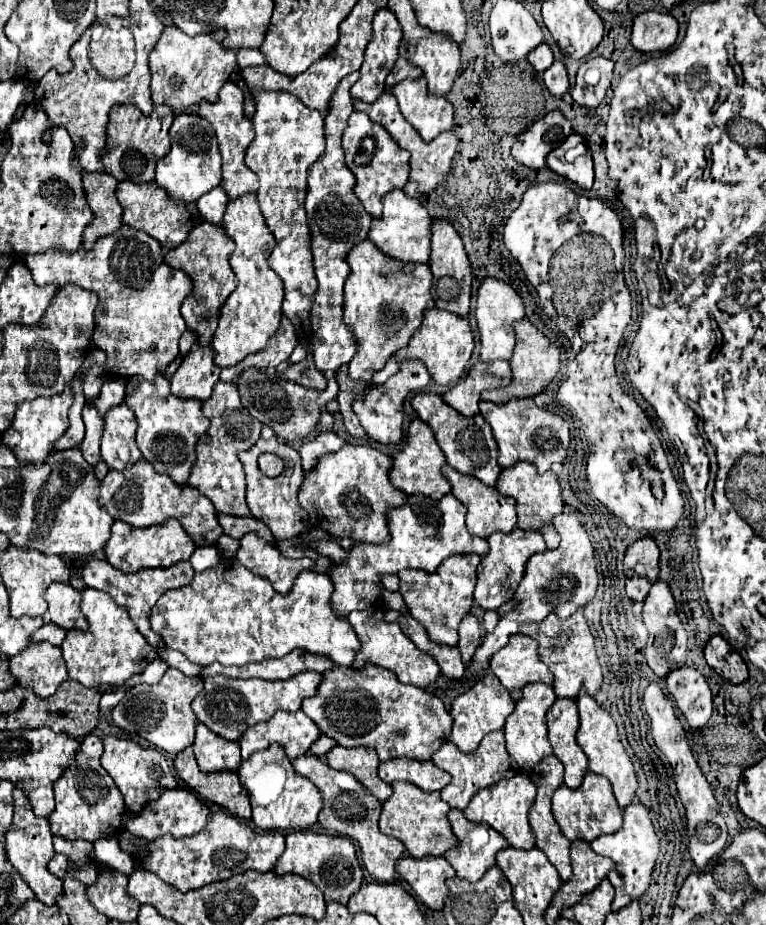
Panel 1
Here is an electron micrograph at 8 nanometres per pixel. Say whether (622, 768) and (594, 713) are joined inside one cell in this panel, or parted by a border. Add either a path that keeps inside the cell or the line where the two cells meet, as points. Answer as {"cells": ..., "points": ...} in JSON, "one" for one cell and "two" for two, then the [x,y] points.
{"cells":"one","points":[[604,739]]}

